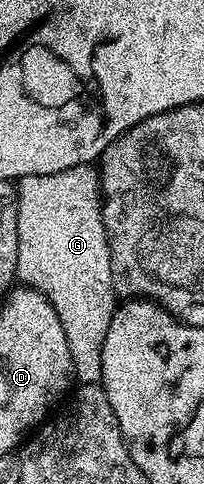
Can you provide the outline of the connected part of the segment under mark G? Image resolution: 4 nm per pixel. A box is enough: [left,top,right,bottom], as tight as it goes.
[17,165,119,385]

